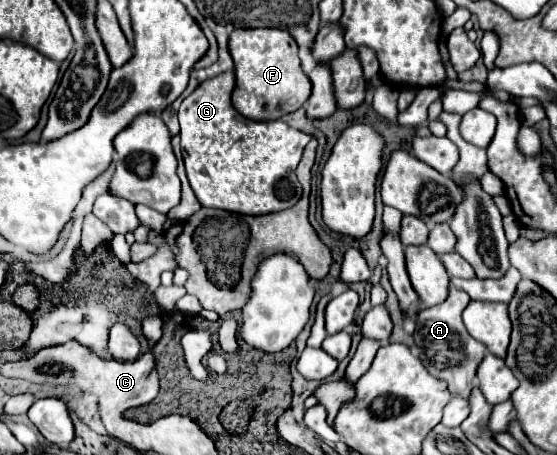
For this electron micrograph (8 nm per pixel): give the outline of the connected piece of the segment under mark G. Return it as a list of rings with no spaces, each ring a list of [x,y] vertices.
[[[233,71],[207,79],[179,107],[181,153],[191,189],[201,207],[243,215],[267,215],[289,209],[301,197],[295,167],[311,137],[283,121],[245,119],[231,105],[233,85]]]

